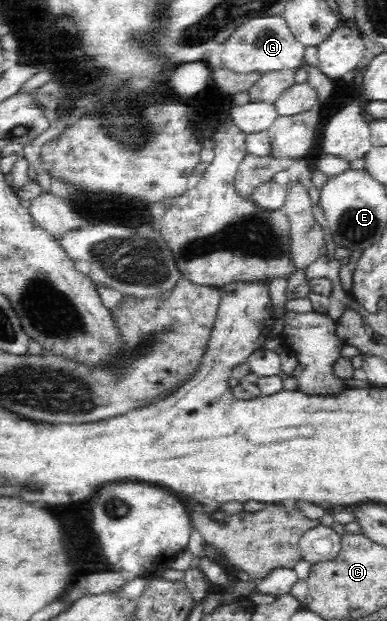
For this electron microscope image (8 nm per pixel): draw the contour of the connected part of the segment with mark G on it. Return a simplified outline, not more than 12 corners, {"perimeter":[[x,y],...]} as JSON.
{"perimeter":[[283,16],[252,18],[220,60],[242,73],[296,70],[305,46]]}

